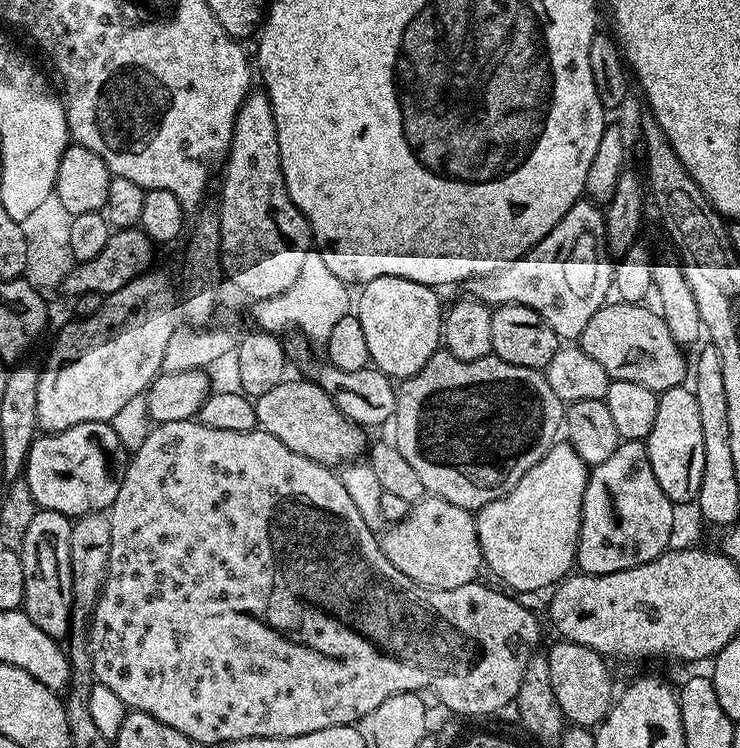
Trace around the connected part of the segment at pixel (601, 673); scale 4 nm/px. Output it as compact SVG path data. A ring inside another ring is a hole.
M557 639L552 649L547 649L550 666L550 683L561 714L569 725L595 729L608 715L614 703L612 676L608 673L609 661L600 653L573 640Z

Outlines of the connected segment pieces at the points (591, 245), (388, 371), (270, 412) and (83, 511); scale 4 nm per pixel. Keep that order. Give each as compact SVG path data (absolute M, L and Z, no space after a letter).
M591 199L577 200L532 249L494 272L473 276L466 288L483 304L530 306L564 342L579 341L586 322L604 307L613 291L614 260L604 233L604 213Z
M383 276L374 278L369 284L359 289L360 300L355 301L354 314L358 322L362 322L362 334L366 334L366 346L370 346L370 361L393 381L407 380L409 376L418 374L426 362L435 354L442 344L442 304L435 287L422 282L414 282L410 278Z
M286 378L274 390L255 397L256 423L269 432L282 446L290 446L298 454L325 466L340 466L345 462L356 462L365 455L370 439L361 425L346 418L334 406L330 394L307 378Z
M109 421L82 422L70 430L37 435L22 479L30 486L37 509L77 518L111 509L118 498L125 464L126 449Z

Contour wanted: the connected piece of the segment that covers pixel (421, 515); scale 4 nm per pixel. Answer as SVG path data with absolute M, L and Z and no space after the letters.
M428 494L424 499L417 500L415 504L411 505L404 518L385 527L383 532L379 537L379 542L386 558L390 558L390 562L394 562L394 566L398 566L398 570L402 574L406 574L406 578L410 578L422 586L434 590L458 590L458 586L473 583L479 577L476 575L479 574L480 568L482 572L482 557L475 515L467 508L454 506L454 502L446 502L440 496Z

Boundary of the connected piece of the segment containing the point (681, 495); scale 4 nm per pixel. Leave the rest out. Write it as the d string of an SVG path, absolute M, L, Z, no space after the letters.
M681 386L679 388L671 388L665 392L659 393L660 401L658 402L658 415L654 417L654 430L650 430L647 438L648 457L650 458L650 466L654 466L654 478L658 478L658 486L662 486L662 490L672 500L673 505L681 506L680 504L688 504L697 499L702 486L702 466L706 462L706 449L702 447L702 418L698 415L698 398L695 391L691 387Z

